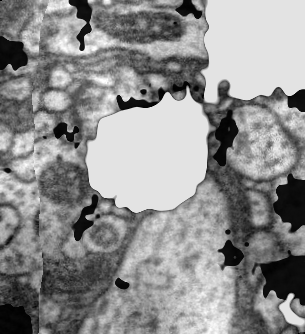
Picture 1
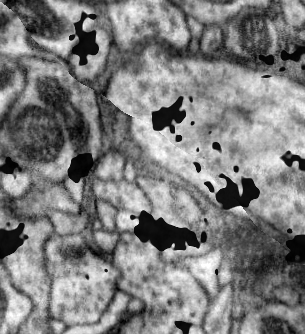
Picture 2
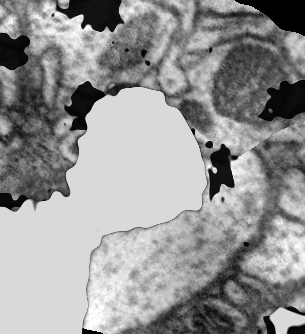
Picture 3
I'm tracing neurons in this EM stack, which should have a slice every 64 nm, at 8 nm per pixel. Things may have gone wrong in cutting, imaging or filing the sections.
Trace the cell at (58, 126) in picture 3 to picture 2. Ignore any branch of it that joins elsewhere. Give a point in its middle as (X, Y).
(205, 268)

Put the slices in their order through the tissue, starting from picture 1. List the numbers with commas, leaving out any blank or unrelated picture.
1, 2, 3

